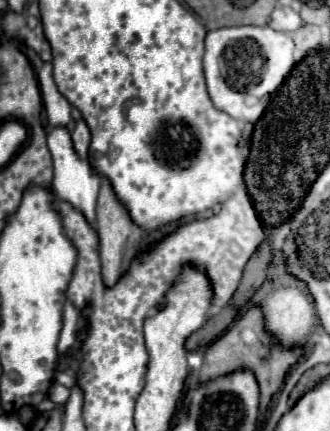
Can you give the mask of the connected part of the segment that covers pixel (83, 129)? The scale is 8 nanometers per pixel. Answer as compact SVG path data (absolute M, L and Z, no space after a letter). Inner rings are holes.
M77 120L75 130L73 130L73 144L75 144L77 154L81 158L87 158L89 144L91 144L91 132L89 132L89 126L85 124L85 120Z

